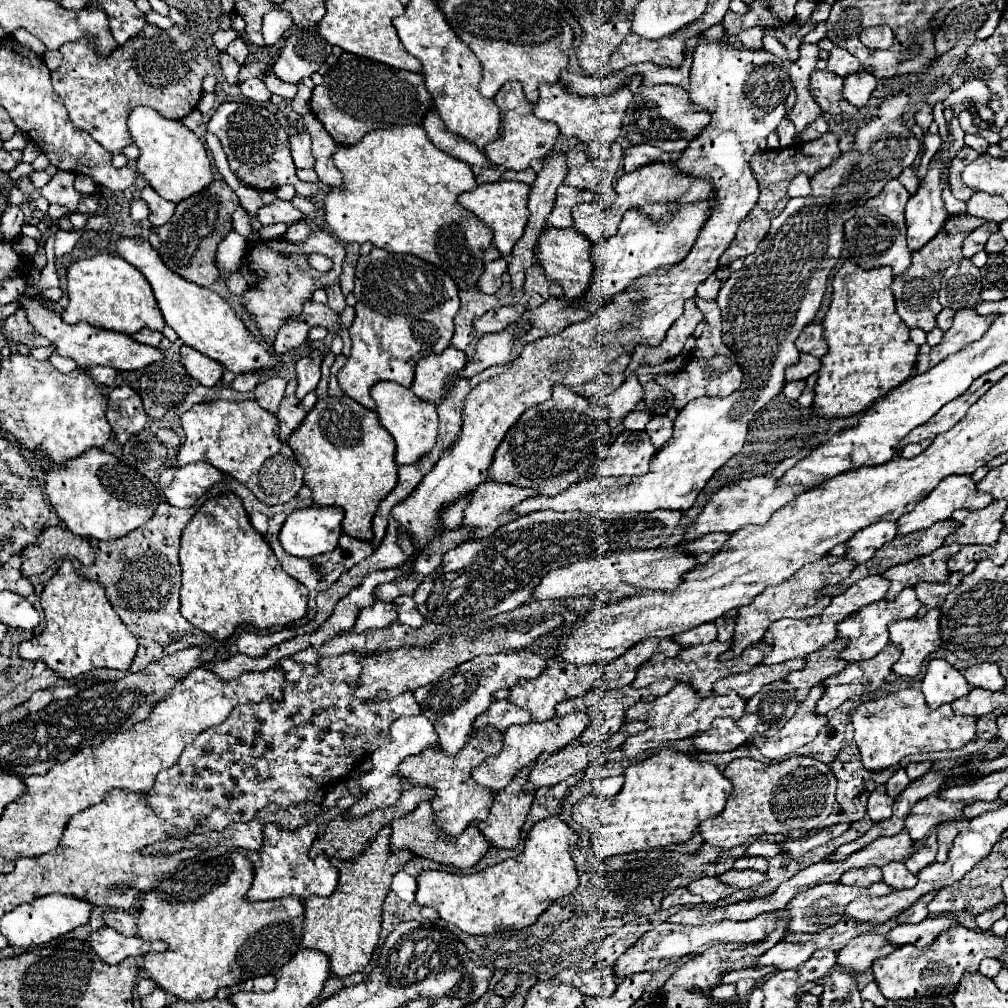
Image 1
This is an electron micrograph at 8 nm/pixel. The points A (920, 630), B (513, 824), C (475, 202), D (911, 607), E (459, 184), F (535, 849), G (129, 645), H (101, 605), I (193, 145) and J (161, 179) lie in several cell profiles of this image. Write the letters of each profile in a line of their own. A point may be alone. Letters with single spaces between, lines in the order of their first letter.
A
B
C
D
E
F
G H
I J

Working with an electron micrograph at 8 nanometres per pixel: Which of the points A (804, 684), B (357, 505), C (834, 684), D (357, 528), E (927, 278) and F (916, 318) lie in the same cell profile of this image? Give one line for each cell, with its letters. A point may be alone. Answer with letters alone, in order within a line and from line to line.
A
B D
C
E F

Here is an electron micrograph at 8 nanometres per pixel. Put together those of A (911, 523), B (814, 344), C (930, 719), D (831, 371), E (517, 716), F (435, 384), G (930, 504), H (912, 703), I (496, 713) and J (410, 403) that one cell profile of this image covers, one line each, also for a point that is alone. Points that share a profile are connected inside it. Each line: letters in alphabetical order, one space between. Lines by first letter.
A G
B
C H
D
E I
F
J

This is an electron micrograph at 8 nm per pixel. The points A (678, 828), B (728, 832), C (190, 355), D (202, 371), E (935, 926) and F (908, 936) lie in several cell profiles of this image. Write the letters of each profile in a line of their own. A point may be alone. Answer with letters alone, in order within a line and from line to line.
A
B
C D
E F

